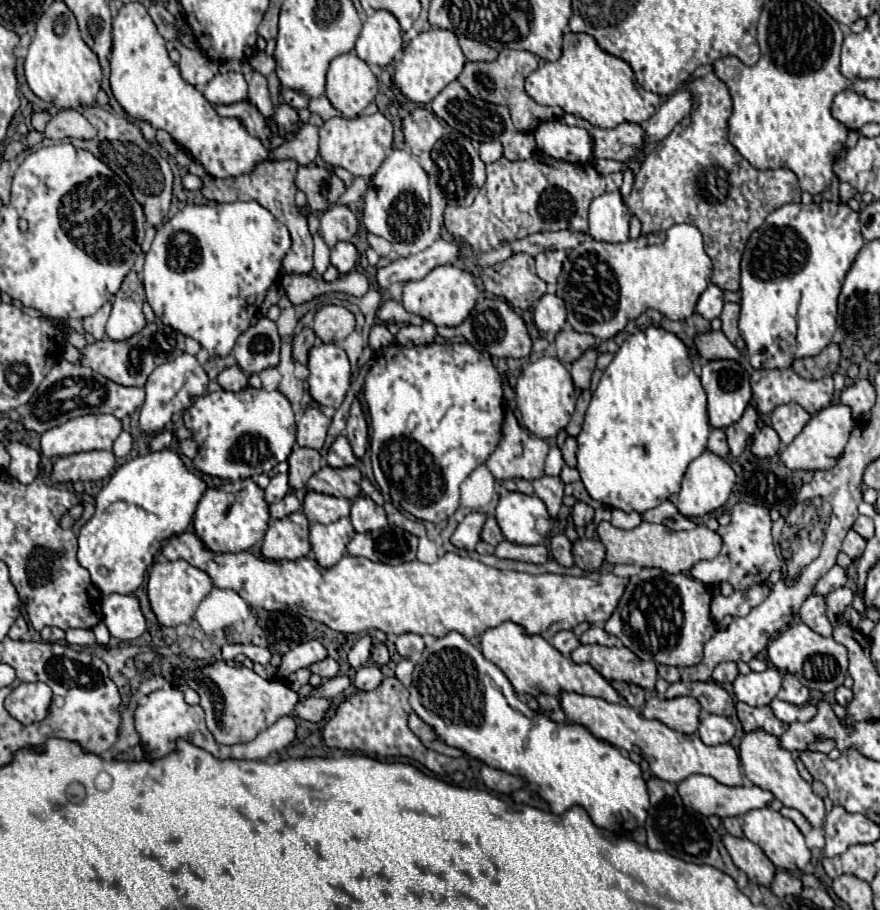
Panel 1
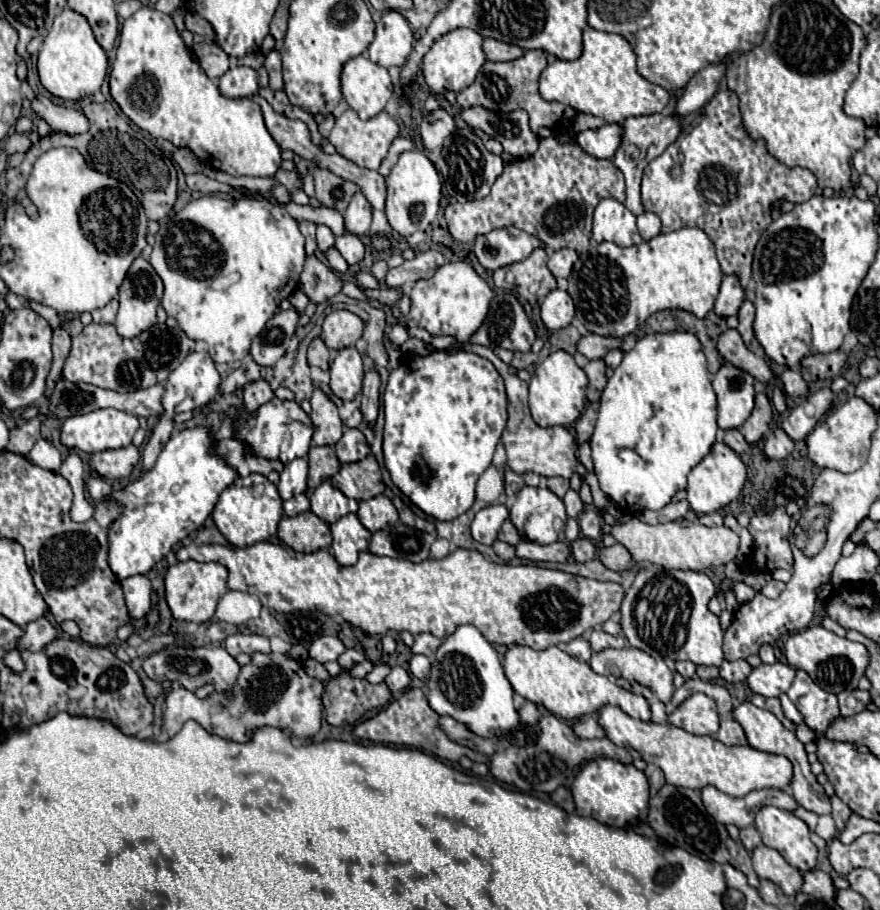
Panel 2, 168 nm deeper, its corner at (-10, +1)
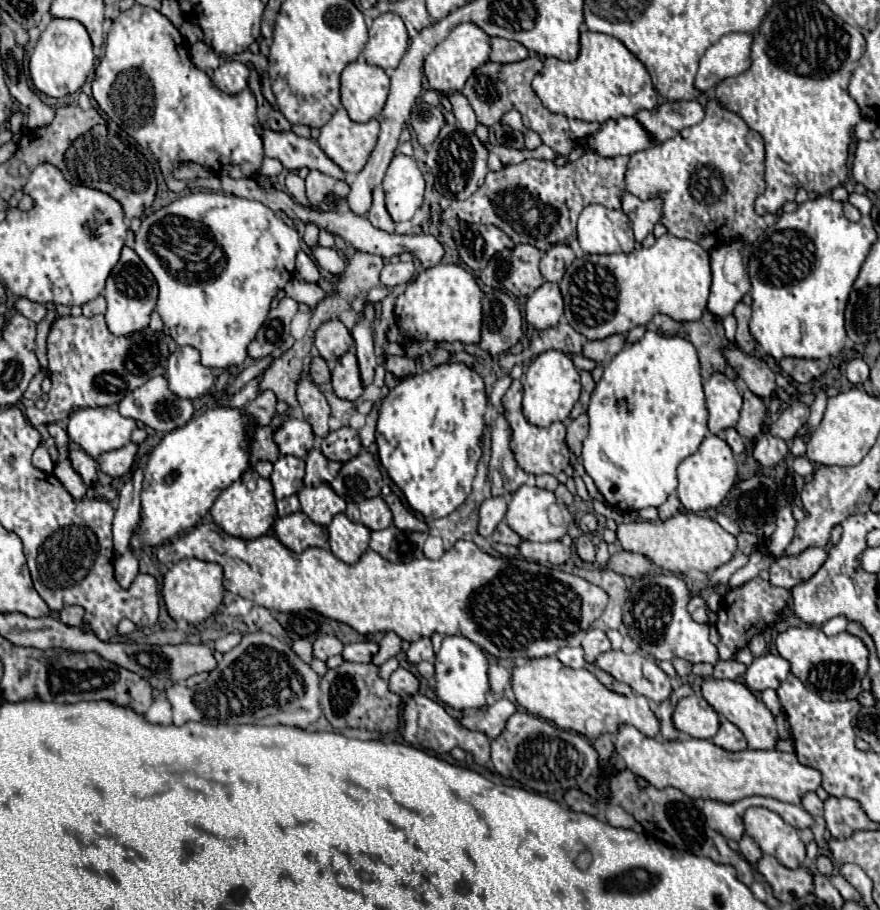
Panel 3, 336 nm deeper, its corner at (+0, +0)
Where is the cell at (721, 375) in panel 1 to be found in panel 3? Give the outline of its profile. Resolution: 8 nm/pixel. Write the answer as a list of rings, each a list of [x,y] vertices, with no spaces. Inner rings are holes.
[[[713,374],[703,384],[707,410],[709,410],[709,432],[721,434],[727,428],[733,428],[739,420],[741,410],[741,394],[733,380],[725,374]]]

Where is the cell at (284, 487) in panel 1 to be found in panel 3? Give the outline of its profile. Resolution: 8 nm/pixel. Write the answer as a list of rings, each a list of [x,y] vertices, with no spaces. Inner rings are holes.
[[[281,456],[273,464],[273,474],[271,474],[275,498],[281,500],[297,494],[303,488],[303,476],[305,476],[305,460],[297,456]]]

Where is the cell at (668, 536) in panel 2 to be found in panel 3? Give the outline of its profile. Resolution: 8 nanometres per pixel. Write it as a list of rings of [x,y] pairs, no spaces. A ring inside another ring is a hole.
[[[675,514],[673,518],[661,521],[659,518],[655,522],[638,521],[619,524],[617,530],[617,540],[621,542],[623,550],[637,552],[647,556],[655,566],[671,570],[675,574],[683,574],[689,568],[701,570],[705,574],[715,572],[719,566],[727,564],[737,550],[737,540],[729,532],[725,532],[719,524],[715,524],[711,518],[703,518],[697,514]]]

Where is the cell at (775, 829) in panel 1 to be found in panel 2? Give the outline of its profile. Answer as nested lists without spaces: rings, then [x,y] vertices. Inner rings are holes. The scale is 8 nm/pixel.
[[[761,807],[757,811],[757,815],[755,815],[755,827],[761,833],[763,845],[777,849],[789,865],[797,867],[803,873],[815,869],[815,863],[817,863],[817,847],[809,839],[809,829],[807,829],[805,821],[801,821],[799,817],[795,817],[791,811],[777,809],[777,807]]]

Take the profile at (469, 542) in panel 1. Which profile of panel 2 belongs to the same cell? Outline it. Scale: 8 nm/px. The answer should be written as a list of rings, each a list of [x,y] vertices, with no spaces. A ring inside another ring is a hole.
[[[487,505],[483,507],[473,523],[471,523],[471,535],[475,541],[485,543],[485,545],[493,545],[493,541],[497,539],[497,533],[503,525],[503,521],[509,517],[509,509],[505,505]]]

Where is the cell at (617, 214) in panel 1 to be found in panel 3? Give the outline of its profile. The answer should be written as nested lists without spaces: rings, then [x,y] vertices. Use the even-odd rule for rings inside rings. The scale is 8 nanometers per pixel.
[[[601,204],[587,206],[577,220],[577,240],[579,246],[589,254],[613,254],[613,252],[631,252],[635,246],[633,224],[621,210],[609,210]]]

